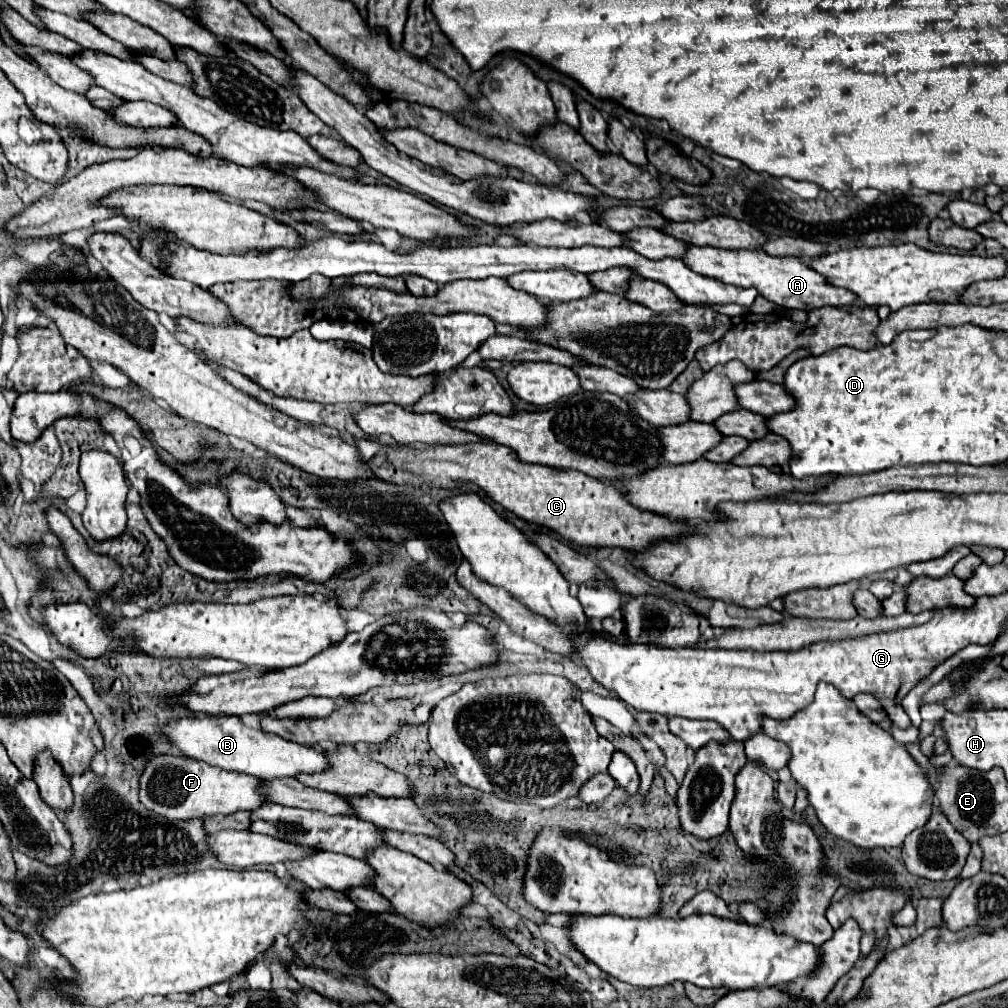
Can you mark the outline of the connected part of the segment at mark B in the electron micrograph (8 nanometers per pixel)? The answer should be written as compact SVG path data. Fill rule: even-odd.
M211 715L183 717L183 719L169 721L163 727L163 733L169 737L173 745L181 749L185 757L201 759L201 761L207 761L209 765L215 765L227 771L249 773L263 781L297 777L301 773L313 775L313 773L323 773L329 769L327 755L321 749L303 747L275 733L247 727L239 717L211 717Z

